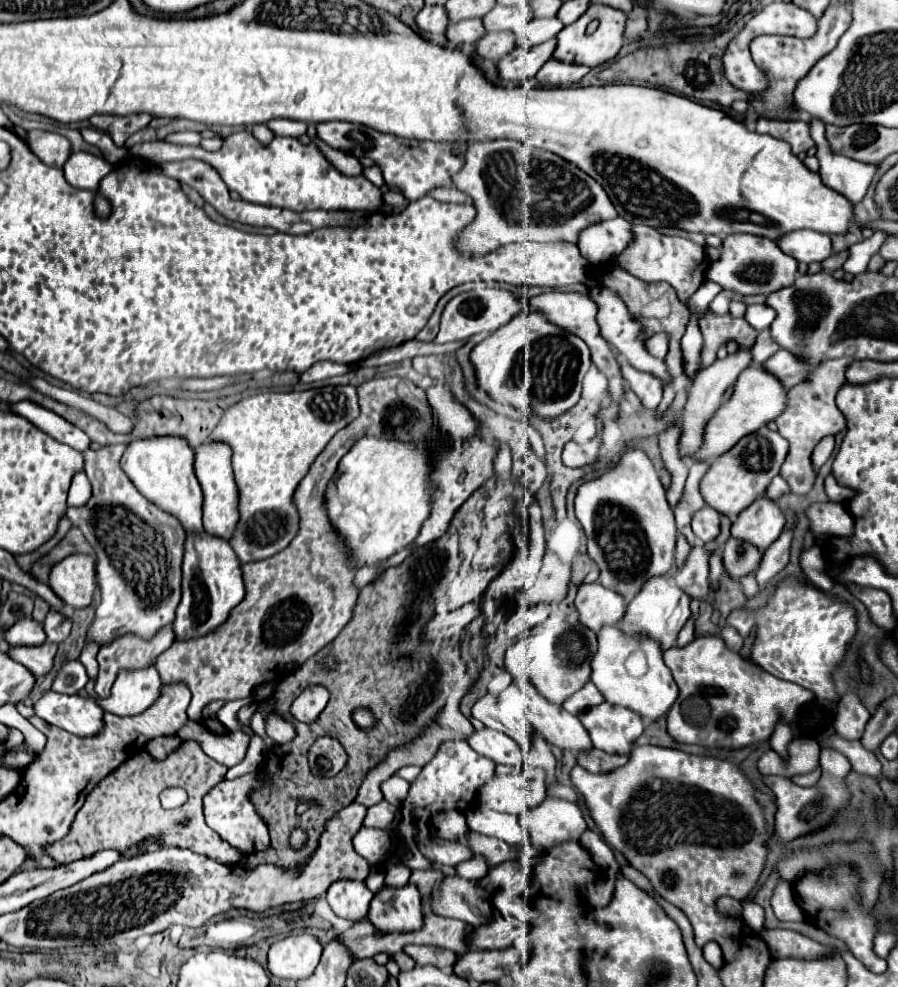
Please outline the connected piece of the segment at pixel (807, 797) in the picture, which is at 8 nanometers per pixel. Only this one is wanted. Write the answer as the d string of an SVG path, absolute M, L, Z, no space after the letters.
M822 749L820 753L820 767L822 767L822 777L814 787L798 787L794 785L788 777L765 776L763 783L776 795L778 811L776 811L776 831L782 841L792 841L808 831L814 831L830 821L830 817L846 805L848 801L848 791L844 785L844 777L850 771L850 761L834 751L834 749Z

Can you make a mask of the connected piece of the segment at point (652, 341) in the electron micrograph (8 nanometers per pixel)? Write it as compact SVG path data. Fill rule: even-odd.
M664 333L660 335L654 335L646 341L646 347L650 347L650 355L656 357L656 359L664 359L666 351L668 351L668 339Z

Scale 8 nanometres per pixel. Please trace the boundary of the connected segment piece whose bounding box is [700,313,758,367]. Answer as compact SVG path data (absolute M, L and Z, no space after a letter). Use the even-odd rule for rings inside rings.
M706 313L700 319L700 331L704 337L704 347L702 347L702 355L700 355L702 367L708 367L716 359L718 347L724 345L728 339L736 339L738 345L752 347L758 337L758 331L752 329L744 321L744 317L734 319L730 313L726 313L726 315Z

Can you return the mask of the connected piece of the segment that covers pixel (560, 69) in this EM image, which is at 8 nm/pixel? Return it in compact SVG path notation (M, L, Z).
M550 59L540 73L536 75L538 79L544 77L548 83L544 83L544 79L540 79L540 85L548 85L548 87L570 87L576 85L586 73L590 71L590 67L584 65L574 65L574 63L560 63Z

